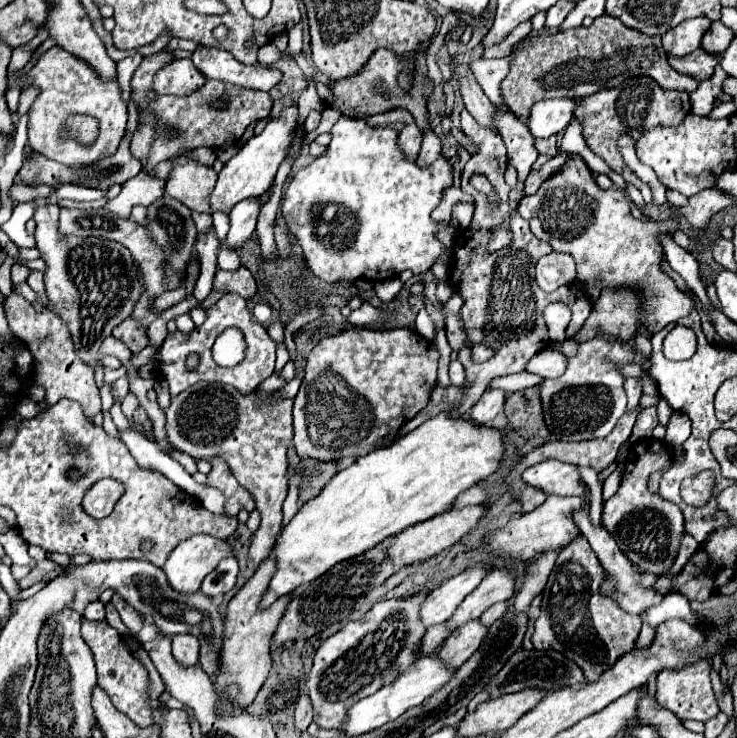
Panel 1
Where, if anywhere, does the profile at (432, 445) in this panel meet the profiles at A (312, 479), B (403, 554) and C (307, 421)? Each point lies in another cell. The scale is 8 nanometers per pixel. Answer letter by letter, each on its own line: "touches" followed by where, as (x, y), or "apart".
A: touches (319, 490)
B: touches (419, 522)
C: touches (373, 450)

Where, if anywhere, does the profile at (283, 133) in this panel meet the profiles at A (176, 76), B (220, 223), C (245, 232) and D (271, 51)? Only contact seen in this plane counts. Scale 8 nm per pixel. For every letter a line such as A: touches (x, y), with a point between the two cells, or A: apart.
A: apart
B: touches (220, 211)
C: touches (242, 201)
D: apart

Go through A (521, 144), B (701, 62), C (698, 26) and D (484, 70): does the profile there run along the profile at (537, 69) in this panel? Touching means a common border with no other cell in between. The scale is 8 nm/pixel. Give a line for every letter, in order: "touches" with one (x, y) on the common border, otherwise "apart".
A: touches (513, 112)
B: touches (681, 73)
C: touches (663, 47)
D: touches (503, 79)

